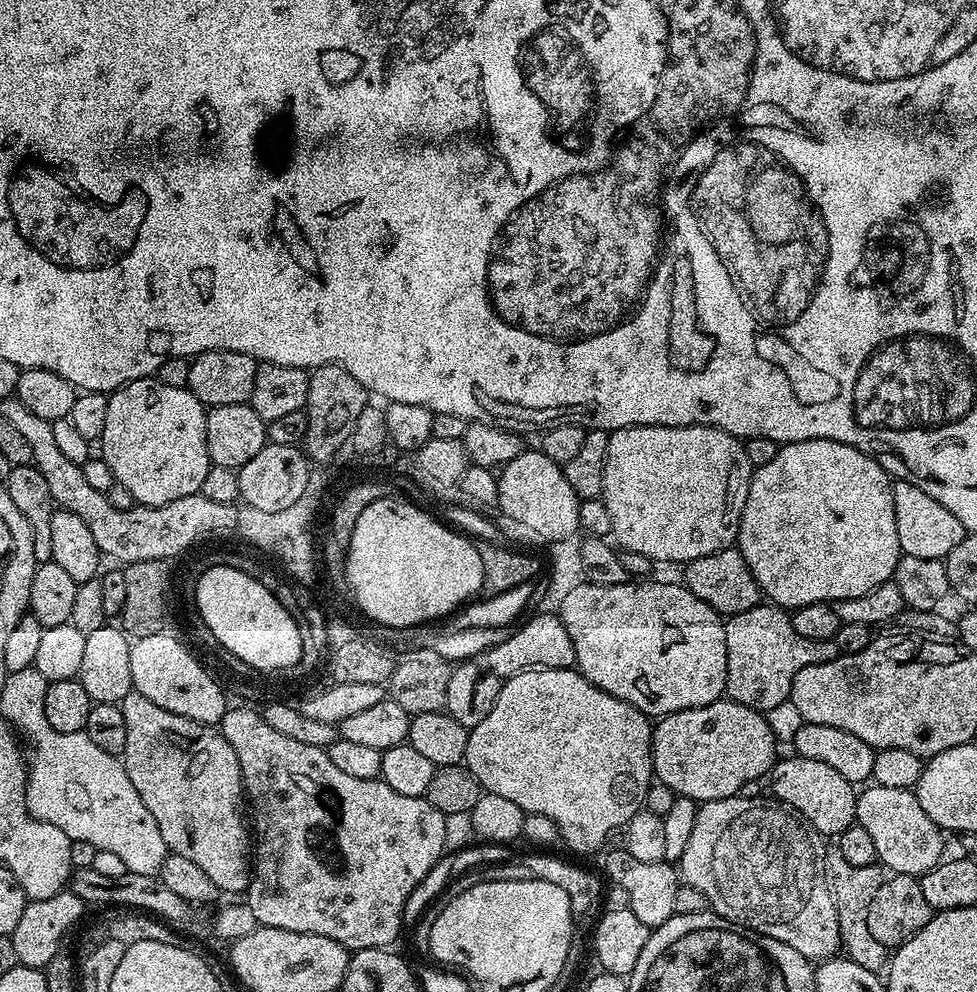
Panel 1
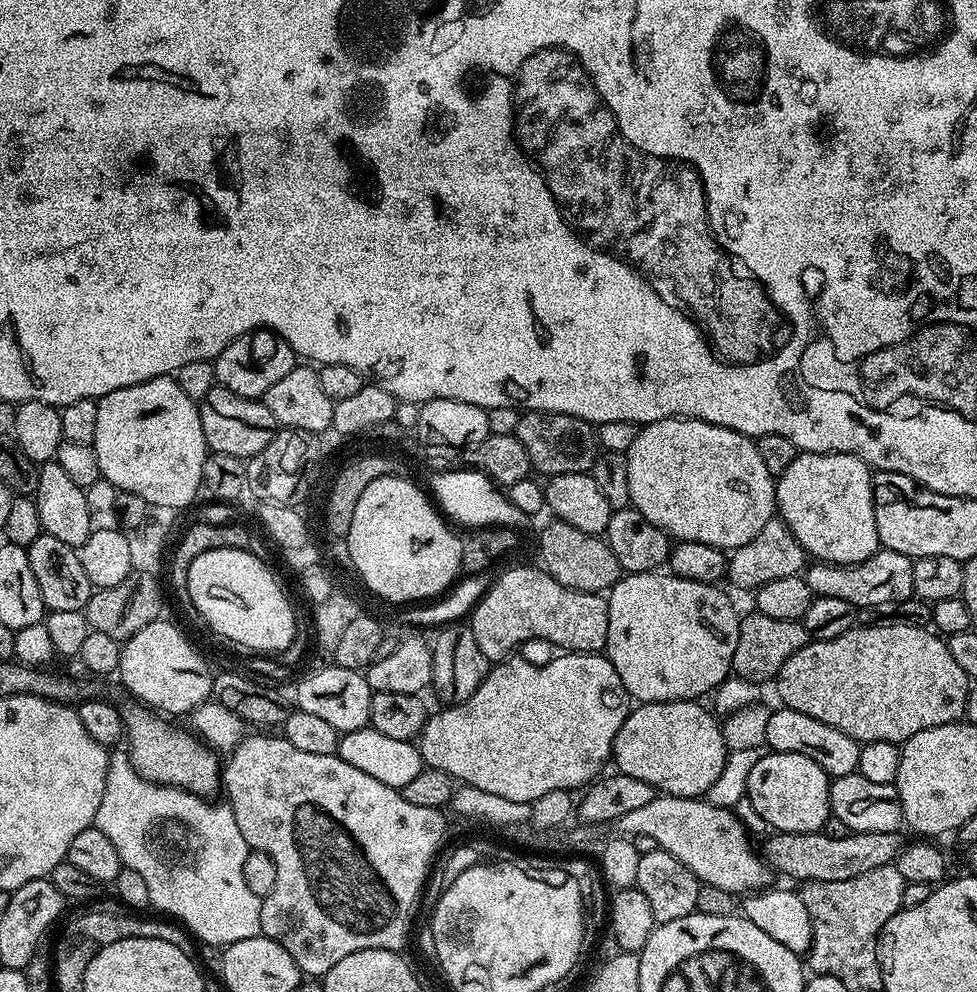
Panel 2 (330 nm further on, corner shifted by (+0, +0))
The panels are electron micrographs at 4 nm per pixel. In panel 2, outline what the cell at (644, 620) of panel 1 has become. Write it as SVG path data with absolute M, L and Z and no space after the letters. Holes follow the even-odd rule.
M663 571L654 572L634 572L621 575L620 581L610 589L606 599L608 602L608 646L606 655L608 660L618 670L618 678L622 678L622 686L628 691L629 697L640 704L657 704L667 700L696 700L704 698L711 693L718 685L727 680L732 672L734 662L734 646L738 646L738 630L740 629L741 613L736 613L736 608L732 605L732 600L723 592L723 587L714 584L703 584L687 580L681 576L665 574Z

